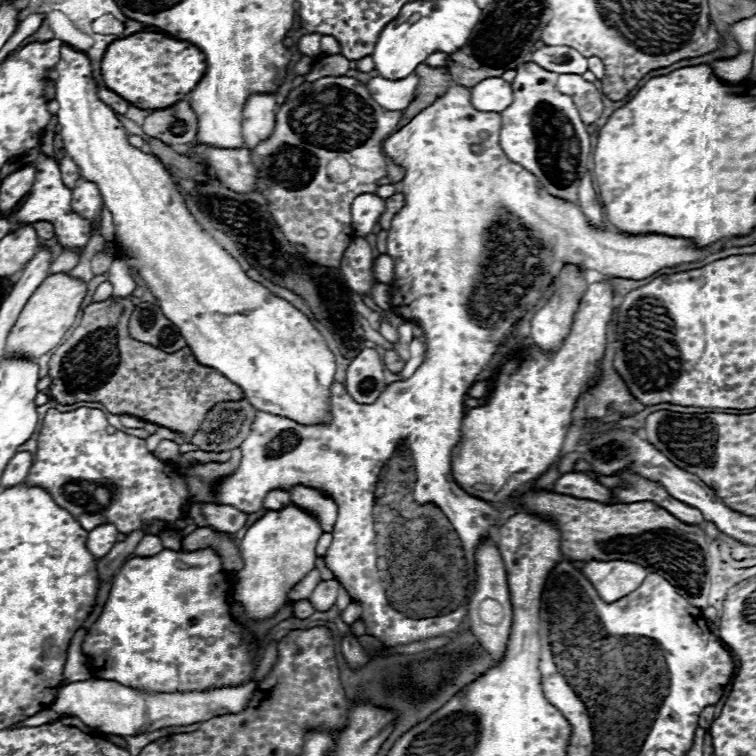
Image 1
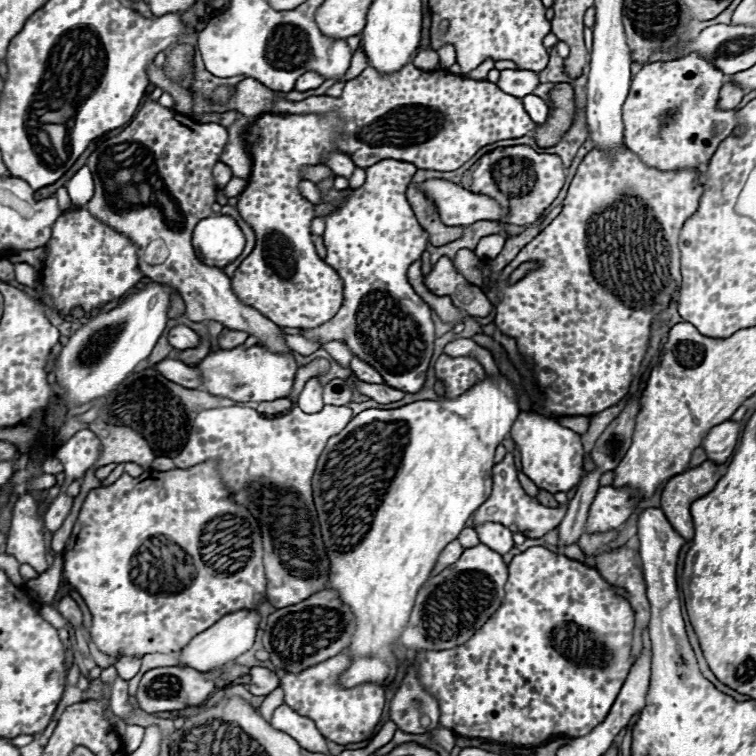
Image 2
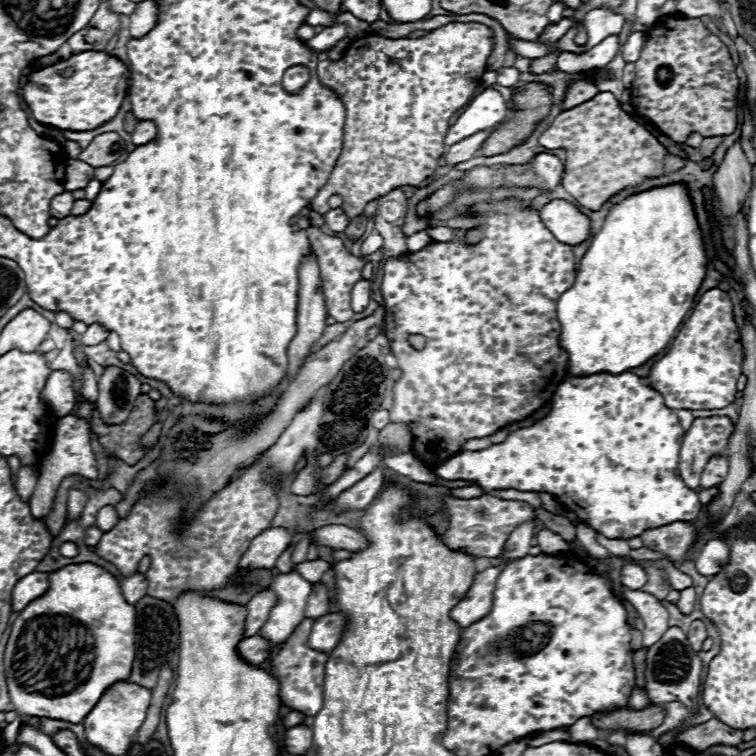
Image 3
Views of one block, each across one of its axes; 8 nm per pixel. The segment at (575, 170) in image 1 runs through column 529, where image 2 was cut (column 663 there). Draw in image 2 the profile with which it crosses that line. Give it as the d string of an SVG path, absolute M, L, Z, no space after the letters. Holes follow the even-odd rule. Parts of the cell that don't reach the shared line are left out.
M688 54L678 60L670 62L652 62L646 64L636 78L632 80L630 94L622 108L622 120L624 120L624 144L640 156L640 160L652 168L660 170L680 170L680 168L698 168L700 164L706 164L718 144L726 140L736 122L738 110L720 110L718 108L718 92L722 84L726 82L726 76L722 70L718 70L708 58L702 58L700 54Z

